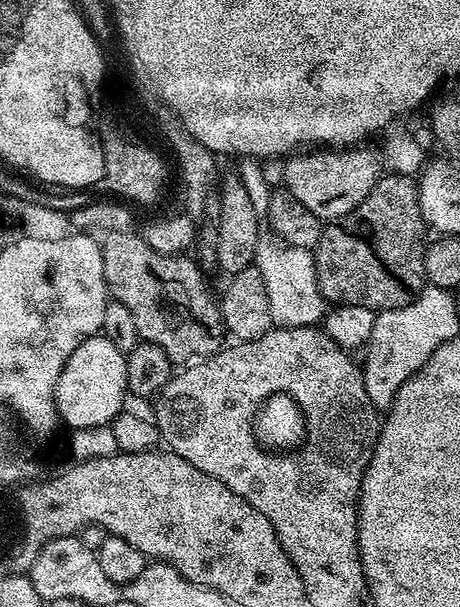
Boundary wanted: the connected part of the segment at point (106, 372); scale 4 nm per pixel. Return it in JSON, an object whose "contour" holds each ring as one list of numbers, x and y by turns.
{"contour":[[103,334,83,340,64,363,56,383,56,411,59,419,68,423,69,429,103,428,111,425,113,418,125,411,124,396,129,395,126,382,126,356]]}

